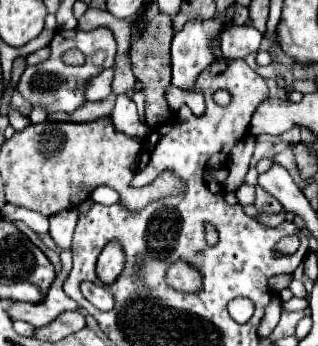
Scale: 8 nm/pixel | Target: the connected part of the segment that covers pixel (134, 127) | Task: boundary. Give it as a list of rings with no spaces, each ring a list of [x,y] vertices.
[[[118,97],[116,99],[116,107],[110,115],[114,127],[126,135],[130,133],[140,133],[140,137],[144,137],[148,133],[148,127],[140,121],[138,113],[136,113],[136,105],[132,99],[128,97]]]

